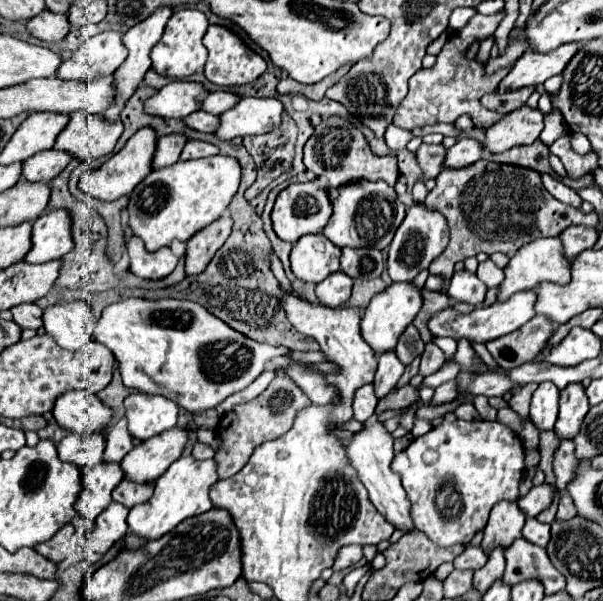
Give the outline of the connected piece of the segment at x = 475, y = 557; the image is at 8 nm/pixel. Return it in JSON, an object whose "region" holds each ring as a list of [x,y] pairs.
{"region":[[[468,545],[466,551],[454,559],[454,569],[460,569],[460,571],[472,569],[472,571],[476,571],[476,569],[480,569],[482,565],[486,565],[486,561],[488,561],[488,559],[486,559],[486,555],[482,553],[482,547],[472,547],[472,545]]]}

